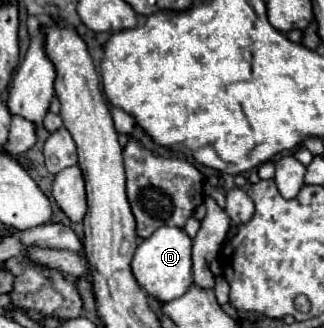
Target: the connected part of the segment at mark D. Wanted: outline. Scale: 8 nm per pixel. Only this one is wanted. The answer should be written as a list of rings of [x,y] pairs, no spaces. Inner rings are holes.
[[[159,227],[151,237],[141,241],[131,261],[131,269],[137,283],[151,297],[165,297],[165,301],[181,297],[181,293],[185,293],[185,289],[189,289],[189,285],[193,283],[191,237],[181,227]]]

